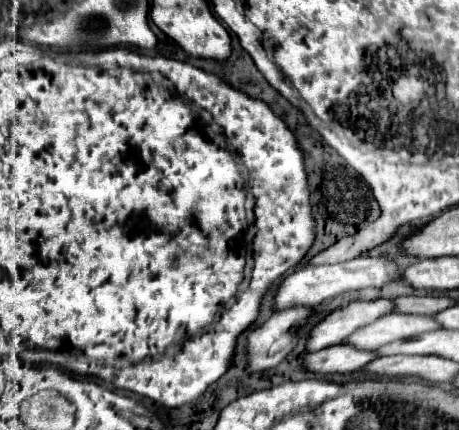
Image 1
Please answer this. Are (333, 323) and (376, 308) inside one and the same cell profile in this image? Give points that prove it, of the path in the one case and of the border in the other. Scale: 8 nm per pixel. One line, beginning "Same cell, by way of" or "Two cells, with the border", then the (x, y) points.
Same cell, by way of (354, 321)

